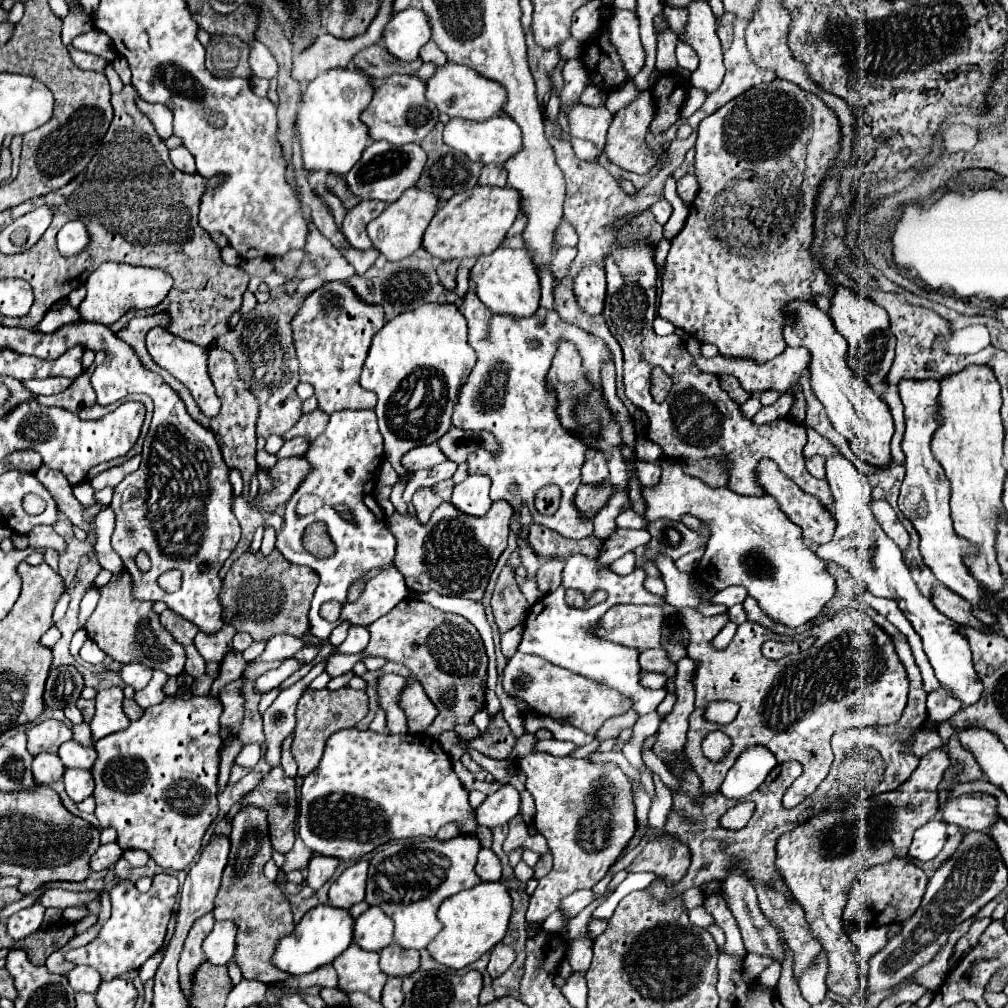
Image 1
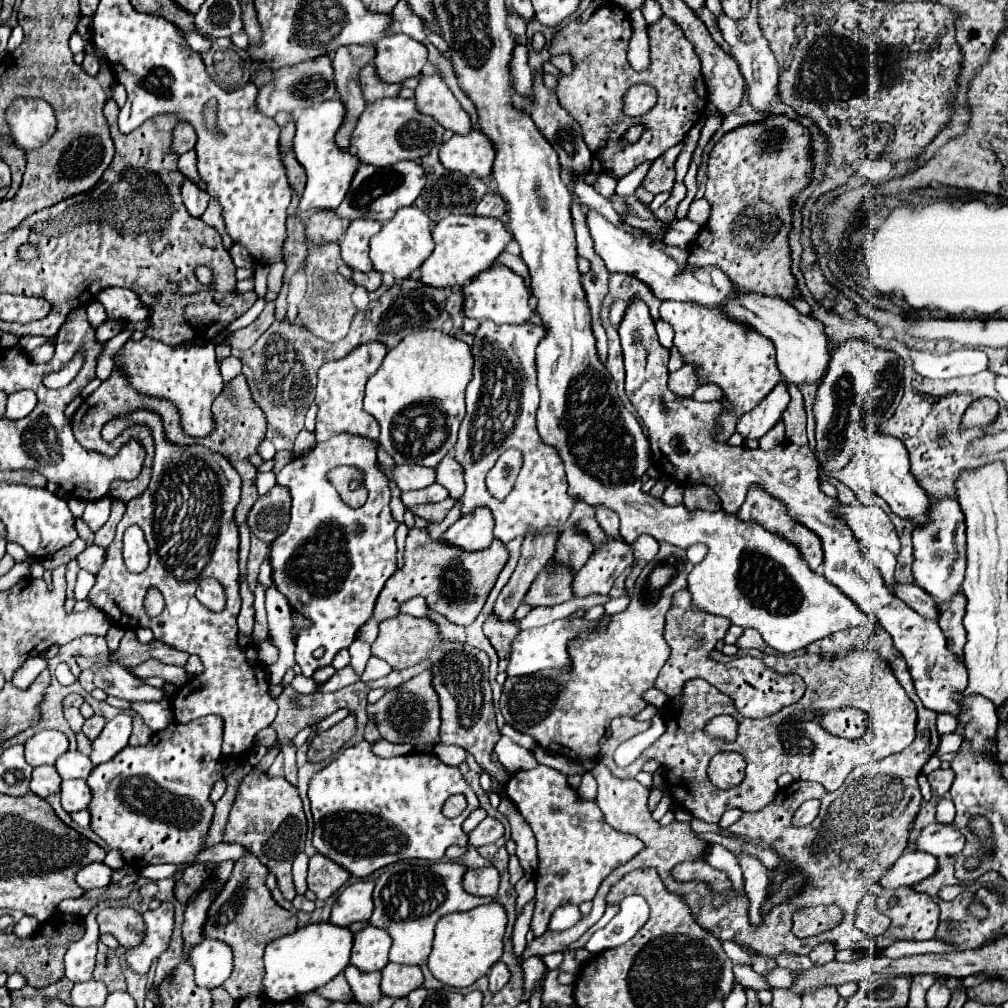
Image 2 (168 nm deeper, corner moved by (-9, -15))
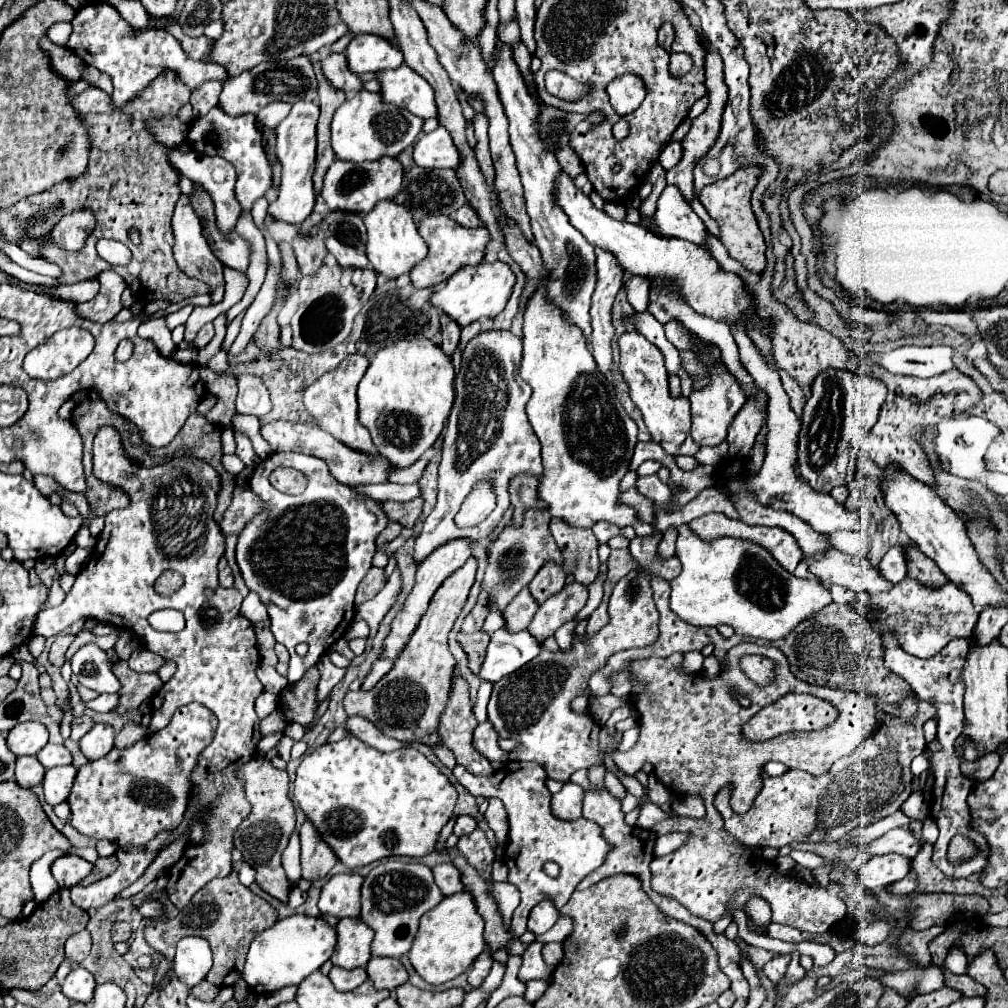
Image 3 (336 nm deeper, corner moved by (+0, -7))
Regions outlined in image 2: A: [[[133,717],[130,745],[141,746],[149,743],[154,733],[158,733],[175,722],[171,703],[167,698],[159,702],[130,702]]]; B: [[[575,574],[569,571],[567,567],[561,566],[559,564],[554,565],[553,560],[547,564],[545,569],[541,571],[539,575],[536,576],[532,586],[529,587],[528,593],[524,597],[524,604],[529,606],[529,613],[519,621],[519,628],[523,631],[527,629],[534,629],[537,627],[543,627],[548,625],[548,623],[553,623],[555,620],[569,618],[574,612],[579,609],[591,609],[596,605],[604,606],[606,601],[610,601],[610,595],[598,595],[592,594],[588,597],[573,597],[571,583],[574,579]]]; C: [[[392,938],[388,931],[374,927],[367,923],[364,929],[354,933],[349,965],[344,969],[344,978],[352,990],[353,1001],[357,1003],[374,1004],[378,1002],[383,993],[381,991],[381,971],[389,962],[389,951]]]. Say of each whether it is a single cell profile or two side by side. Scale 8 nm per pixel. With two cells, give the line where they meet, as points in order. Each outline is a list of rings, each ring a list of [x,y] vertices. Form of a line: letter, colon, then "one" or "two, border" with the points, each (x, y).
A: two, border (134, 714), (136, 713), (154, 732)
B: two, border (573, 598), (549, 606), (536, 606), (530, 609)
C: two, border (349, 964), (364, 972), (380, 972)

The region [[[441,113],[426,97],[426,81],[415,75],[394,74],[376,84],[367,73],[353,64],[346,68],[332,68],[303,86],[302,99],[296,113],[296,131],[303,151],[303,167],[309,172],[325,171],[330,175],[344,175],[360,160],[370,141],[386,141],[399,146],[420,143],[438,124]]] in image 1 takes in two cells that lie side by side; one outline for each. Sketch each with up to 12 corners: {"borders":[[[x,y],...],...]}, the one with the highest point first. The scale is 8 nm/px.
{"borders":[[[350,64],[303,86],[295,125],[309,173],[344,175],[370,143],[375,95]],[[394,74],[361,113],[370,141],[420,143],[441,113],[426,81]]]}

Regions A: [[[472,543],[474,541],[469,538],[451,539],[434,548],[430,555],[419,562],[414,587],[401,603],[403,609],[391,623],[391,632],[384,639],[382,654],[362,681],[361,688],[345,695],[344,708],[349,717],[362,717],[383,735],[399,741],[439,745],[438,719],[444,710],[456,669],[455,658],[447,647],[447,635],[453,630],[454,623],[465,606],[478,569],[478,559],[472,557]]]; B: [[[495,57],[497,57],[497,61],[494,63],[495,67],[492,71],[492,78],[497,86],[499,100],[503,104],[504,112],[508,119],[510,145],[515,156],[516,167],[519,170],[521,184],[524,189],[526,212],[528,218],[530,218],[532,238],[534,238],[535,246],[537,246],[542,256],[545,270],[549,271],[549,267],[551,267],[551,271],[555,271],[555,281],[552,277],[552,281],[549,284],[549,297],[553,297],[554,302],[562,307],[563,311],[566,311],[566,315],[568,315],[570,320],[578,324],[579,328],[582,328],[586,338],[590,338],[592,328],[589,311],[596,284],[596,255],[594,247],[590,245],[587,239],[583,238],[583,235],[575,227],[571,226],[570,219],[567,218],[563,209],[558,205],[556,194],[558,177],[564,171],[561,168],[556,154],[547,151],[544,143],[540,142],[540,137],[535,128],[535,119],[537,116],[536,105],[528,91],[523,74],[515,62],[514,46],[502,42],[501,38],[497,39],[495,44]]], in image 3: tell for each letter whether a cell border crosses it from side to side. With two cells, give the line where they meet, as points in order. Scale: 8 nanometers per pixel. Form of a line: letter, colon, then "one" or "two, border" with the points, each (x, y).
A: two, border (471, 555), (434, 591), (426, 611), (393, 661), (392, 667), (370, 688), (360, 689)
B: one

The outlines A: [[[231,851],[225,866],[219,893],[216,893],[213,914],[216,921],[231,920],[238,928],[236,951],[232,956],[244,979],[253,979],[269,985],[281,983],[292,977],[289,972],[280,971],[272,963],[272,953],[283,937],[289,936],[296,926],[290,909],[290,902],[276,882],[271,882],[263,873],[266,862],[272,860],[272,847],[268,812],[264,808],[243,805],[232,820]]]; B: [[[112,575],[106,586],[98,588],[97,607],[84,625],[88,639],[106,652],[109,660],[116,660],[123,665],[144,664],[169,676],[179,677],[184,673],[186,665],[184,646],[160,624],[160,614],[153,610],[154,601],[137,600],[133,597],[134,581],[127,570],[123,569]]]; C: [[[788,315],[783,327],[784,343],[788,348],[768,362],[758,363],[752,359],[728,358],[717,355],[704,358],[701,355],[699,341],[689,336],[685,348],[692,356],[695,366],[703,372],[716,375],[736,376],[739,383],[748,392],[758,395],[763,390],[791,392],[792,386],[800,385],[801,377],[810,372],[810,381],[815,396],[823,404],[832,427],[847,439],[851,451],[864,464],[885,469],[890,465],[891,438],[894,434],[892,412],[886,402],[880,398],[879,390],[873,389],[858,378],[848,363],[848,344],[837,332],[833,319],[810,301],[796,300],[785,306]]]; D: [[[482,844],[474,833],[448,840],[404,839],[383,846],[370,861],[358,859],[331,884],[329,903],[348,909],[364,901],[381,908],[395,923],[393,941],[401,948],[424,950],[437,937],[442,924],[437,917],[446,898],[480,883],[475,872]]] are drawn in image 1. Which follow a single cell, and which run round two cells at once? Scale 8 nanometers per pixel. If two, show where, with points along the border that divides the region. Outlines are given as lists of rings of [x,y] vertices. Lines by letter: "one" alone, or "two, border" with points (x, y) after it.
A: one
B: one
C: two, border (788, 347), (801, 346), (810, 354), (810, 359), (807, 362), (808, 370)
D: two, border (369, 861), (366, 881), (364, 900)

